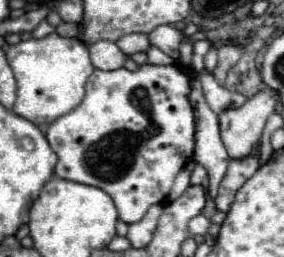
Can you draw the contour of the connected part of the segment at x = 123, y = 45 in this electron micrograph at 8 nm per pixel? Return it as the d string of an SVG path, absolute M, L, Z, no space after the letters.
M127 34L123 38L119 38L115 42L127 56L133 56L135 52L141 52L141 50L149 50L149 42L147 42L147 36L145 34Z

